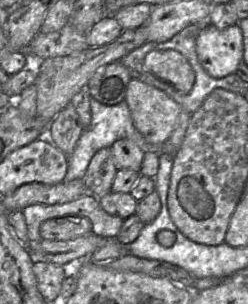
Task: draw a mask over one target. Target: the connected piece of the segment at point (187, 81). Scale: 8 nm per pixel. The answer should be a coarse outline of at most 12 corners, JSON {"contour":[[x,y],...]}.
{"contour":[[155,50],[145,70],[189,93],[195,72],[176,50]]}

